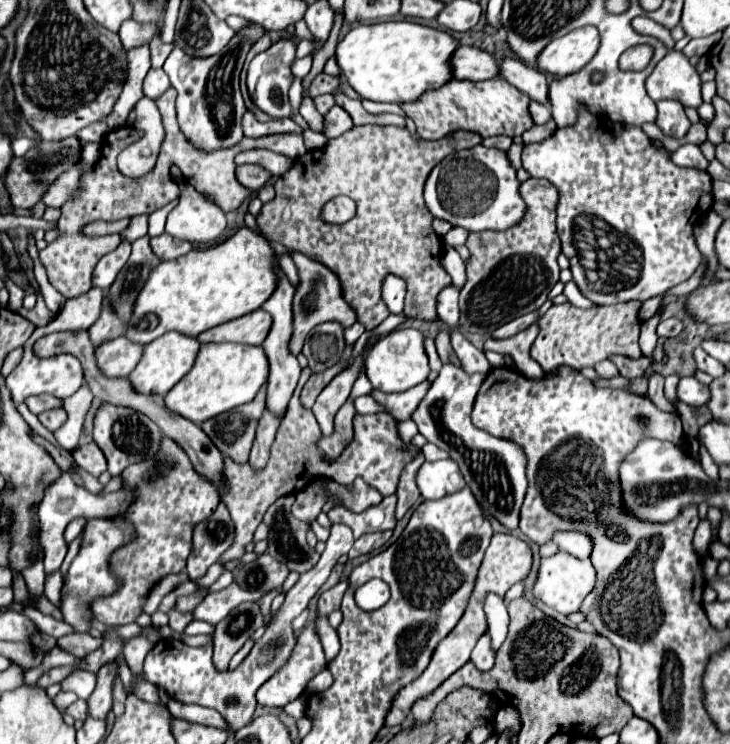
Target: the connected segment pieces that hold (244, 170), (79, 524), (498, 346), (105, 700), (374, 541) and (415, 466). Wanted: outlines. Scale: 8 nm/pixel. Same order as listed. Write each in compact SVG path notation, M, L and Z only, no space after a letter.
M238 165L236 177L238 177L242 187L248 187L256 193L270 179L270 173L258 165Z
M74 519L74 521L70 521L68 527L66 527L66 531L64 531L66 543L70 543L84 529L84 525L86 525L86 519Z
M534 323L510 339L504 339L504 341L488 339L484 343L484 351L496 351L496 353L502 351L514 359L514 363L520 371L526 371L526 377L542 377L544 375L542 367L530 357L530 347L532 347L538 331L540 331L540 327Z
M116 663L102 665L96 673L96 689L88 697L88 717L92 719L106 719L108 711L112 709L112 681L116 675Z
M384 531L384 533L366 533L366 535L362 535L360 539L354 541L354 547L350 549L348 557L354 559L354 557L360 557L360 555L372 553L374 549L380 549L390 537L392 537L392 531Z
M416 457L414 463L408 463L408 467L404 467L400 483L398 483L398 507L396 507L396 519L402 519L404 513L414 505L414 501L418 499L420 491L416 487L416 471L420 469L420 465L424 463L424 457Z

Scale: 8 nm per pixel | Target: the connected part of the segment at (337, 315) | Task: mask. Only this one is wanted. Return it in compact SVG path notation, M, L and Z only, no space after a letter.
M292 253L292 259L298 267L300 287L296 289L296 295L294 295L294 333L290 339L290 353L298 355L312 327L324 321L338 321L342 327L348 327L354 321L358 321L358 315L342 297L342 283L336 273L328 271L328 267L324 267L322 263L316 263L314 259L308 259L306 255L300 255L300 253Z

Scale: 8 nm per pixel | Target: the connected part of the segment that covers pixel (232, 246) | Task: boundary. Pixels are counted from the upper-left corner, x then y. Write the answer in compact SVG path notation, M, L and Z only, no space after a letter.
M240 227L230 239L208 249L192 249L174 261L162 261L140 291L126 337L148 345L166 331L198 337L202 331L260 309L276 287L270 243L256 231Z

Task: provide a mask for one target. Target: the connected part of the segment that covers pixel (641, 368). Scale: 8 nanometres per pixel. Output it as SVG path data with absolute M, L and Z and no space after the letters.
M610 355L608 361L612 361L620 375L624 377L630 377L630 379L636 379L636 377L642 377L642 373L650 367L650 361L646 357L640 357L640 359L630 359L630 357L624 357L624 355Z

